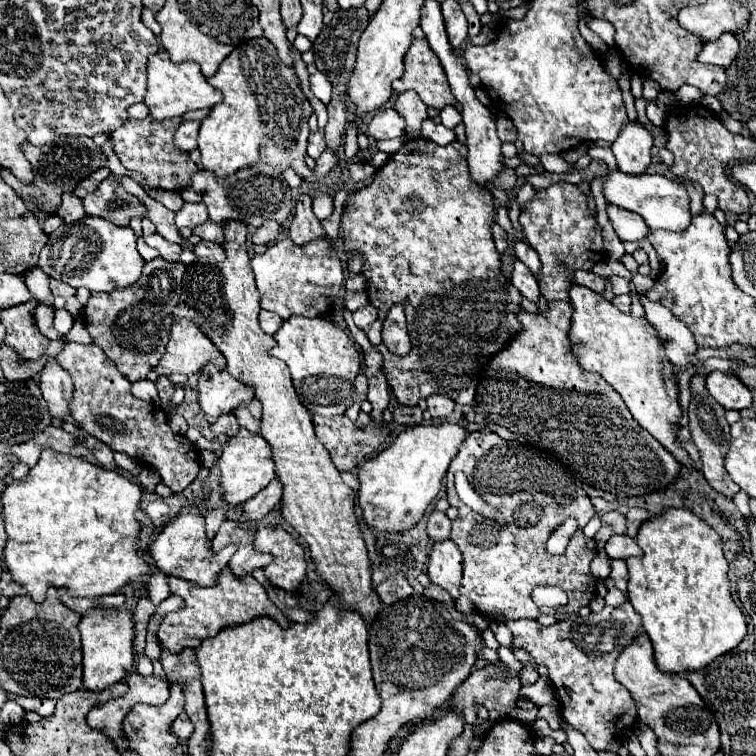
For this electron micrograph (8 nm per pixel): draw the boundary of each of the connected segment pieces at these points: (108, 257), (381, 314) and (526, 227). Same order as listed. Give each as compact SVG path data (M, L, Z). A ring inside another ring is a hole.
M86 216L80 222L74 224L62 224L58 230L54 230L50 234L48 244L42 248L40 252L40 262L38 266L56 280L62 280L66 284L70 284L72 288L88 288L92 292L112 292L114 288L122 288L122 286L130 286L134 284L134 280L140 278L142 274L142 266L144 266L144 258L140 256L140 252L136 250L136 236L134 230L130 226L114 226L98 216Z
M426 138L406 140L402 144L402 148L396 154L392 154L382 168L378 168L378 172L374 174L372 184L360 188L356 194L352 194L348 198L348 204L346 204L344 214L342 214L342 234L344 234L344 242L346 242L346 252L348 254L354 254L354 252L362 252L364 254L366 264L364 264L362 272L368 276L368 290L366 292L368 292L370 302L378 310L378 320L374 324L370 324L364 332L370 338L370 342L374 344L374 348L384 356L384 370L386 370L388 384L392 386L392 392L394 392L396 400L400 404L404 404L404 406L416 406L418 400L422 400L422 398L426 398L430 394L444 394L444 396L450 396L456 404L470 404L472 406L474 404L474 394L476 394L476 384L478 384L478 376L472 376L474 358L484 364L520 328L520 324L518 324L518 320L514 316L514 312L520 308L520 292L502 276L500 254L496 252L496 246L494 246L494 240L492 240L494 216L496 216L494 196L492 196L492 192L488 188L484 188L484 186L480 186L480 184L470 180L468 164L466 164L466 146L462 142L458 142L458 140L450 142L448 146L440 146L440 144L436 144L432 140L426 140ZM396 302L404 304L406 320L408 320L408 332L410 332L410 338L412 338L412 352L408 356L404 356L404 358L388 352L388 348L384 346L384 342L380 338L380 330L382 330L382 322L386 318L386 312Z
M558 182L546 190L536 192L526 210L522 210L520 224L530 246L538 252L542 260L542 274L538 276L538 284L546 300L568 300L568 290L574 282L572 272L578 268L590 270L596 262L604 258L600 226L588 210L586 194L574 184ZM560 262L564 262L566 268L562 268Z

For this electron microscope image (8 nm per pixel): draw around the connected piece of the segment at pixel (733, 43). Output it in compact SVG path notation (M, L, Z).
M726 32L716 42L704 42L698 54L698 62L716 64L716 66L726 68L736 58L736 54L738 54L738 40L734 34Z

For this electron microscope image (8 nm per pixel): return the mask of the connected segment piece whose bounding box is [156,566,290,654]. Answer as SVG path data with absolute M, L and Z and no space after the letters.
M224 566L216 578L218 580L212 586L200 586L200 584L192 584L190 580L184 580L178 576L168 576L170 592L180 596L186 602L186 606L182 610L176 610L176 612L170 612L164 616L160 630L156 634L162 648L166 648L172 654L180 654L184 648L198 648L202 644L202 640L214 636L224 626L240 624L240 622L252 620L256 616L272 616L282 626L290 624L290 620L286 620L286 616L282 616L282 610L278 610L270 602L264 586L258 584L250 574L246 574L240 580L228 566Z

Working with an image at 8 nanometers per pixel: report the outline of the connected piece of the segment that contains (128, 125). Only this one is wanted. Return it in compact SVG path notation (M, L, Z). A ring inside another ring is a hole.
M146 116L142 120L126 120L114 134L114 152L120 158L126 170L138 172L146 180L146 188L160 188L160 190L174 190L180 192L190 186L190 176L200 168L190 160L190 156L178 150L172 142L176 128L180 126L182 118L168 118L168 120L154 120Z

